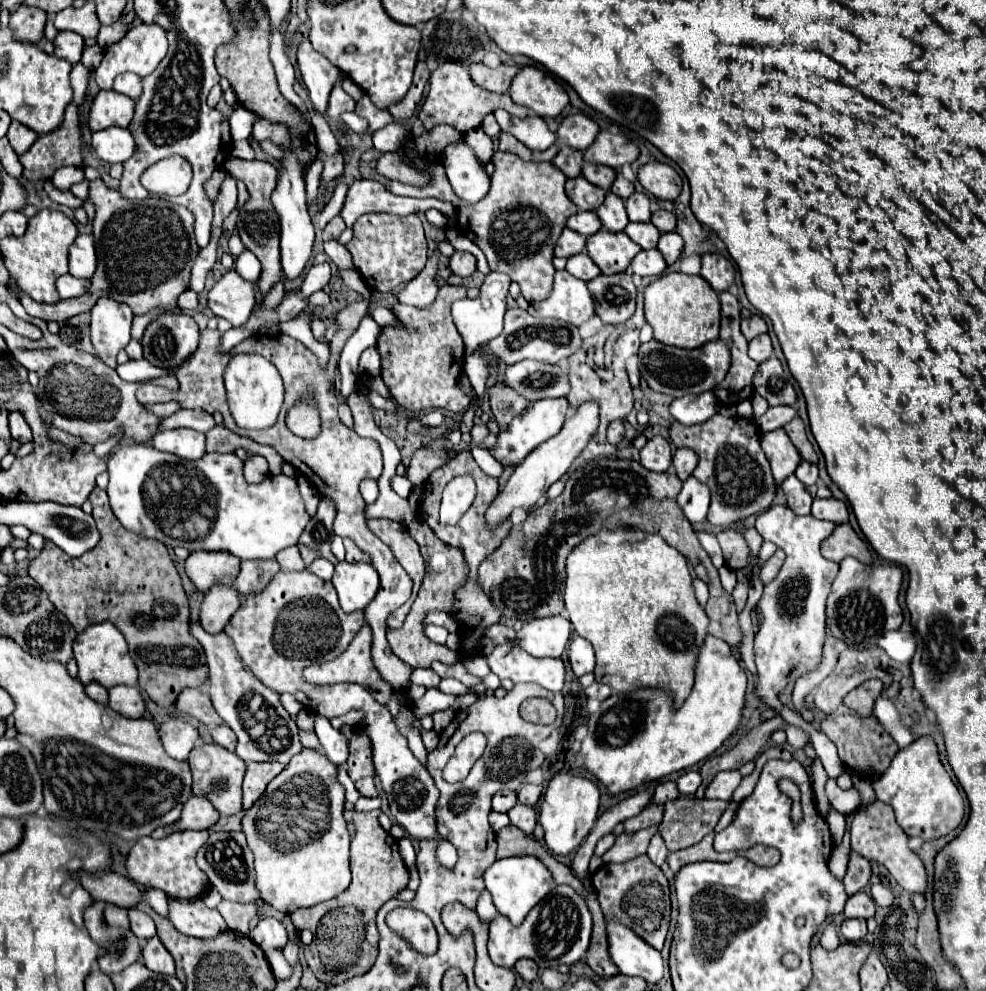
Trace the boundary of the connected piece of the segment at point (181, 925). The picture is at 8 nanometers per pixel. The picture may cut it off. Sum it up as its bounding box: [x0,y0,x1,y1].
[170,898,230,938]

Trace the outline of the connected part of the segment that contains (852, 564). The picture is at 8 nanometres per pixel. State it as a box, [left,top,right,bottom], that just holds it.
[826,558,904,650]

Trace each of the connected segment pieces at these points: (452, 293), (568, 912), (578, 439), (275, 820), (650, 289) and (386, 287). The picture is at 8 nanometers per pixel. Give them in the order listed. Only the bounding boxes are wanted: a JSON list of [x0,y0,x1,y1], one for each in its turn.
[[378,286,472,412],[488,886,592,970],[486,402,600,526],[242,748,350,914],[644,272,720,348],[346,214,426,292]]

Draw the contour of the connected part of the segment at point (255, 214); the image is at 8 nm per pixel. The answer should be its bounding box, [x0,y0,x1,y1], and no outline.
[224,156,282,296]

